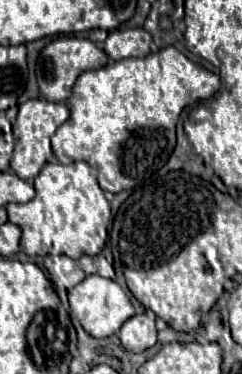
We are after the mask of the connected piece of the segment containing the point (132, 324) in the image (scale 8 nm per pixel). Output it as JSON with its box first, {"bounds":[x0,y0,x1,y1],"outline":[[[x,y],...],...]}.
{"bounds":[117,314,157,352],"outline":[[[141,314],[141,316],[133,316],[129,318],[121,330],[117,332],[121,346],[127,352],[143,352],[151,346],[155,346],[157,342],[157,328],[155,328],[155,320]]]}

